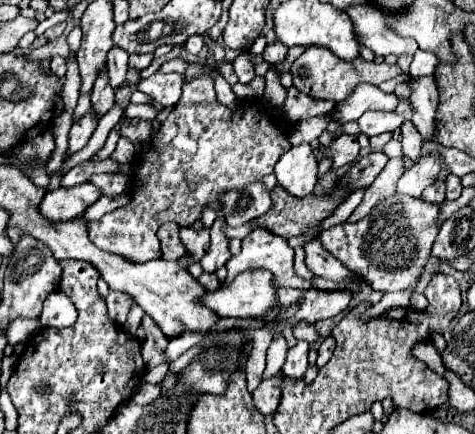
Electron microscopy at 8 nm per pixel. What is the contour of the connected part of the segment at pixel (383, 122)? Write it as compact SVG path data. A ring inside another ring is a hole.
M364 112L362 118L358 120L360 132L366 136L376 136L382 132L394 132L402 126L404 118L398 116L396 112Z

